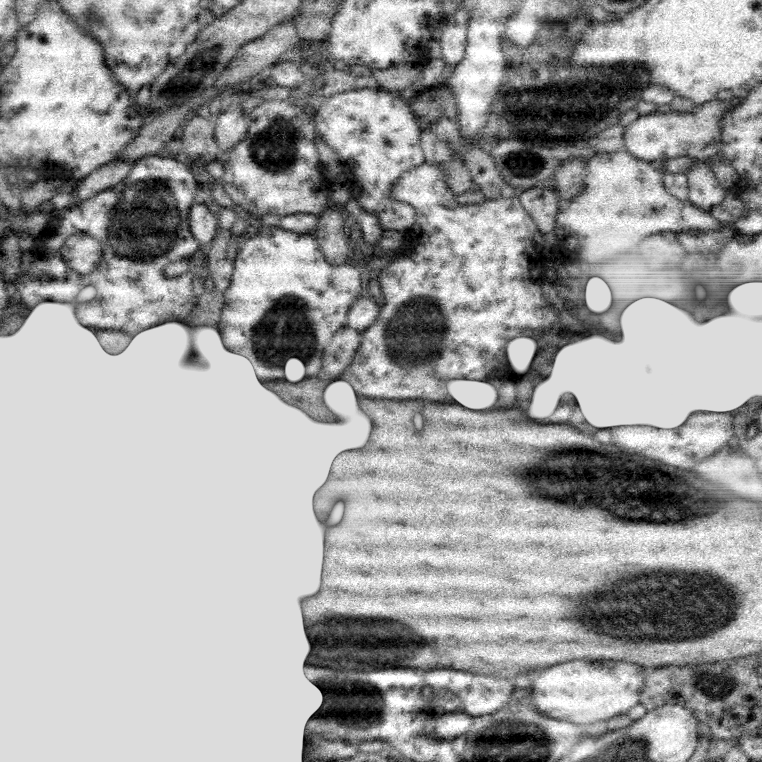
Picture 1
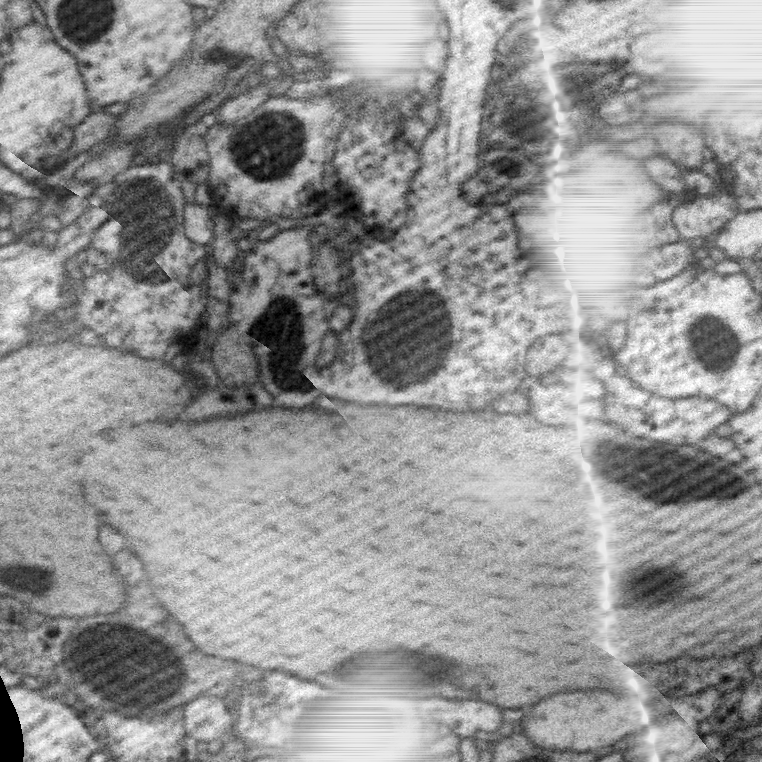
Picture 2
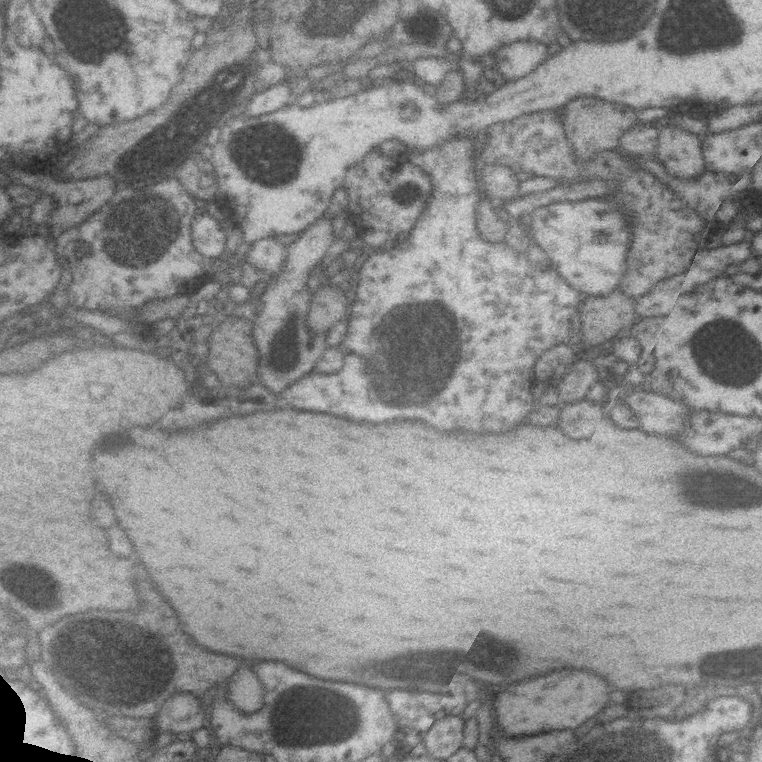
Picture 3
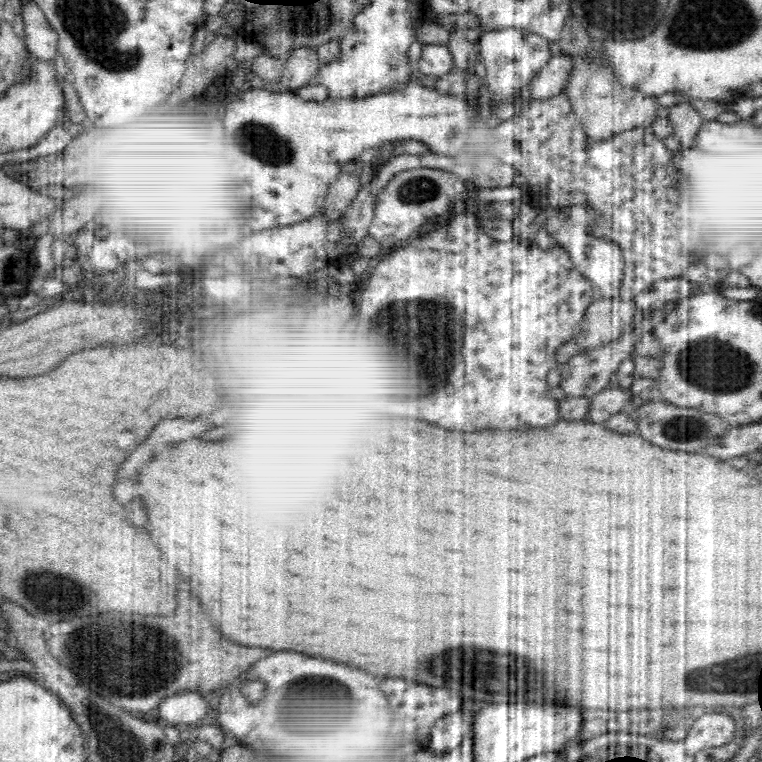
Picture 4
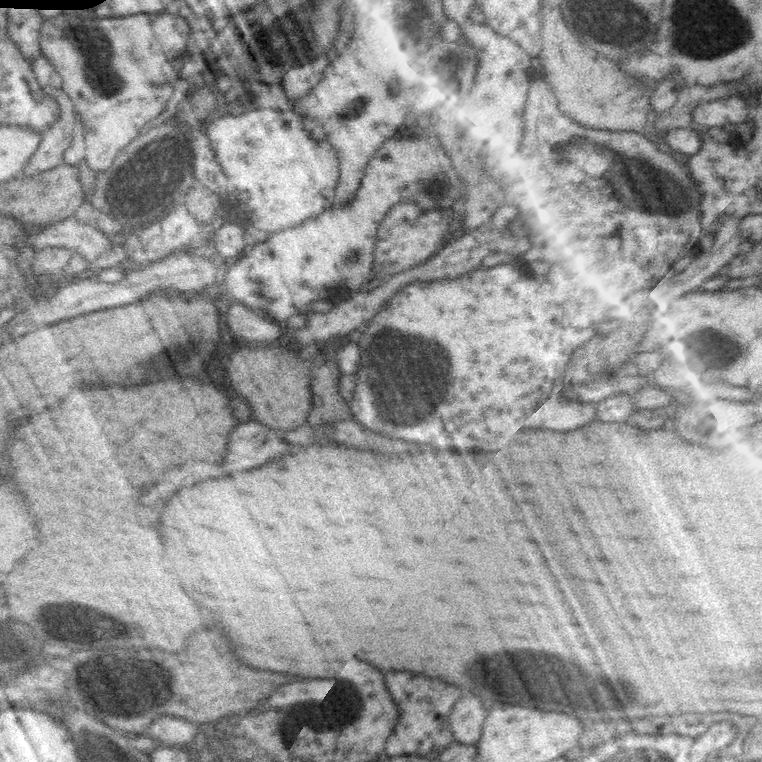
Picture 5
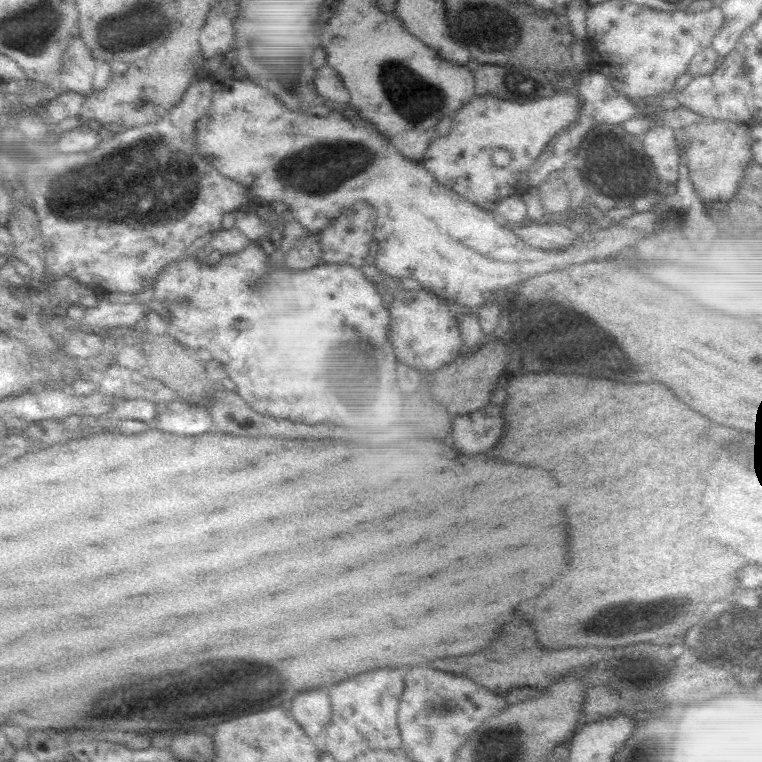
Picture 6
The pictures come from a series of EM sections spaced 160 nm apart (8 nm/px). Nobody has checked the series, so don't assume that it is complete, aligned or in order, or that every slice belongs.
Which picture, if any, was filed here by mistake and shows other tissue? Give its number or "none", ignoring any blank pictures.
none

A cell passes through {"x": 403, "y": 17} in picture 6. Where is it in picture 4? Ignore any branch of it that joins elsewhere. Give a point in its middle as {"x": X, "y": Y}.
{"x": 301, "y": 65}

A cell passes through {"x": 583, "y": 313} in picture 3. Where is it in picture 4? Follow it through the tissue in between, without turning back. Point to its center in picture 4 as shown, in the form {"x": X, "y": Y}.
{"x": 604, "y": 320}

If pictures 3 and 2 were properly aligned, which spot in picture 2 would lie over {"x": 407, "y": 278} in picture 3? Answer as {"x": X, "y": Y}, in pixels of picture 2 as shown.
{"x": 404, "y": 268}

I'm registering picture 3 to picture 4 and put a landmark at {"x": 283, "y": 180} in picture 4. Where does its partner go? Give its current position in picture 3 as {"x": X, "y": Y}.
{"x": 276, "y": 191}

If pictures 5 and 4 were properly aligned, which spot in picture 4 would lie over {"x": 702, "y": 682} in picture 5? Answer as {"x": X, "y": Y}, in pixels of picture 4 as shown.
{"x": 685, "y": 685}

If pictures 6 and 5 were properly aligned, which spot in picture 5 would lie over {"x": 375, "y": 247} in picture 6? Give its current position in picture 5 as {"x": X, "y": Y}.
{"x": 384, "y": 268}

